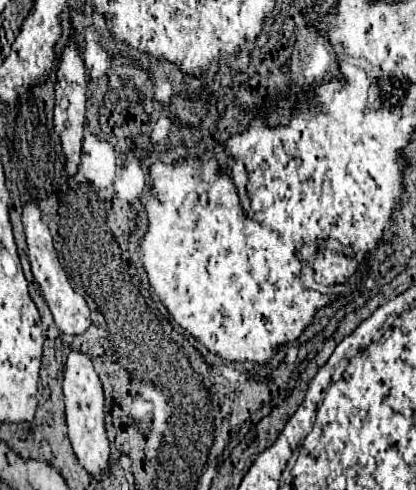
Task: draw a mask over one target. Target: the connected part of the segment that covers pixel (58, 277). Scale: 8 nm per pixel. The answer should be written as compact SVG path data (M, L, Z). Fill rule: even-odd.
M26 204L22 210L22 222L24 222L24 230L26 230L26 242L28 242L28 258L30 258L30 266L32 266L32 274L36 278L36 282L42 288L42 296L48 302L54 322L56 326L70 336L82 334L88 330L90 326L90 308L86 304L86 300L74 292L74 288L70 286L64 268L58 262L58 254L54 250L52 244L52 236L48 232L48 226L42 222L40 218L40 210L34 208L34 204Z

